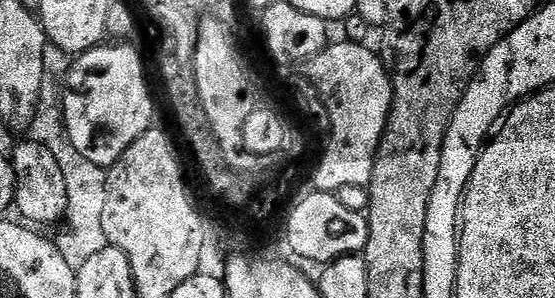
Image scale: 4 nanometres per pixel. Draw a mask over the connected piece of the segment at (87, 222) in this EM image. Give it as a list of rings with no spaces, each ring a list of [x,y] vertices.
[[[47,44],[44,49],[45,79],[41,89],[41,99],[38,101],[38,110],[30,124],[31,138],[40,142],[48,148],[55,156],[63,172],[64,183],[68,188],[68,207],[66,221],[73,229],[64,232],[56,239],[58,250],[68,265],[77,270],[84,263],[93,257],[96,251],[106,248],[108,242],[102,229],[105,200],[107,199],[107,170],[96,166],[96,163],[89,162],[84,155],[72,147],[68,140],[65,129],[65,121],[62,117],[60,91],[56,89],[56,77],[63,78],[72,64],[71,56],[62,48]]]

